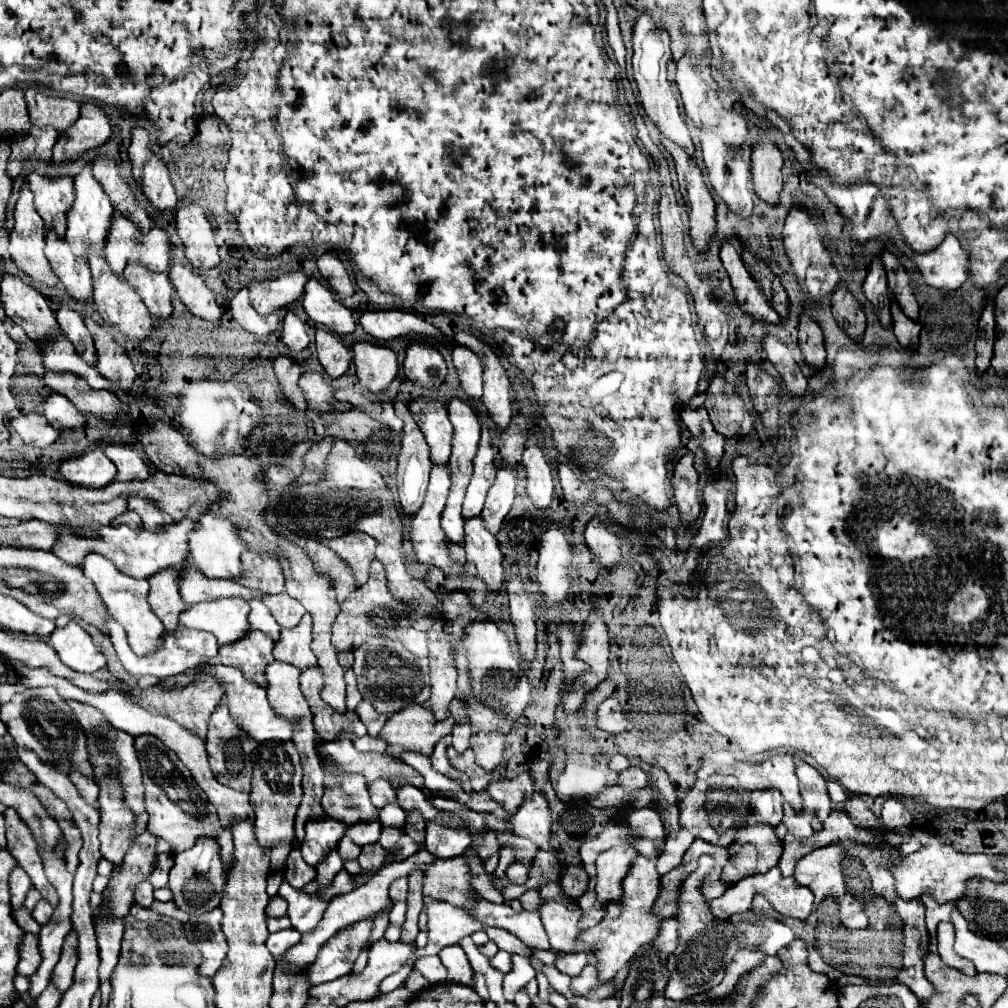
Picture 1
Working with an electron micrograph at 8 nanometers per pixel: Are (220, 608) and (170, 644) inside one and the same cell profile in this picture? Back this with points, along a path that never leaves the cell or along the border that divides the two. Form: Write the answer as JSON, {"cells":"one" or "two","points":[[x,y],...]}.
{"cells":"two","points":[[178,622],[181,622],[183,625],[186,625],[187,627],[190,627],[194,630],[200,629],[212,633],[217,638],[218,644],[220,646]]}

